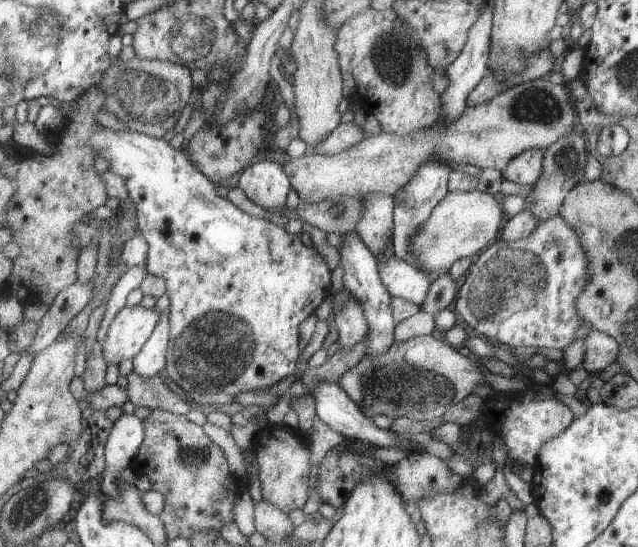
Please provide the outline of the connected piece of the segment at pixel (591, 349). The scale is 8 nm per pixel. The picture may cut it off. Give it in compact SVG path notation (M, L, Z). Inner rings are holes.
M592 330L585 339L585 359L582 367L589 374L603 371L617 361L617 341L609 335Z

